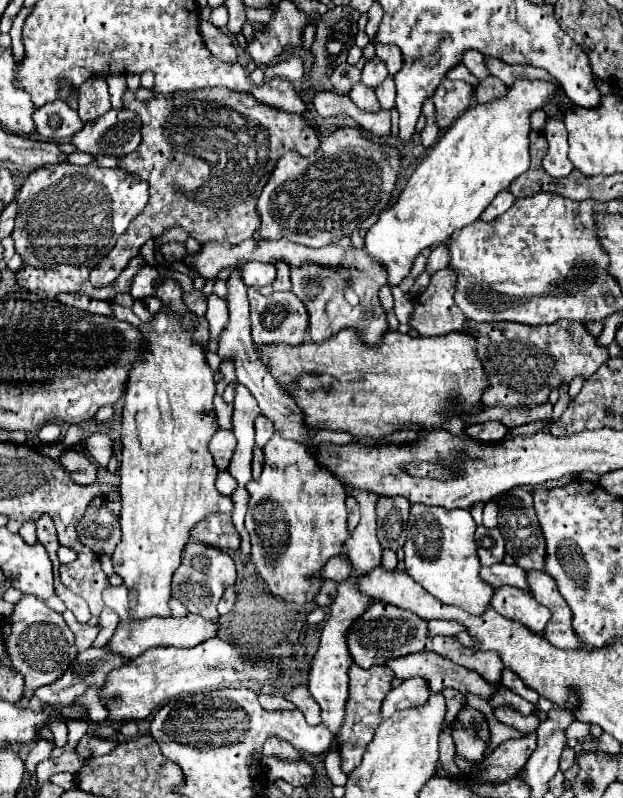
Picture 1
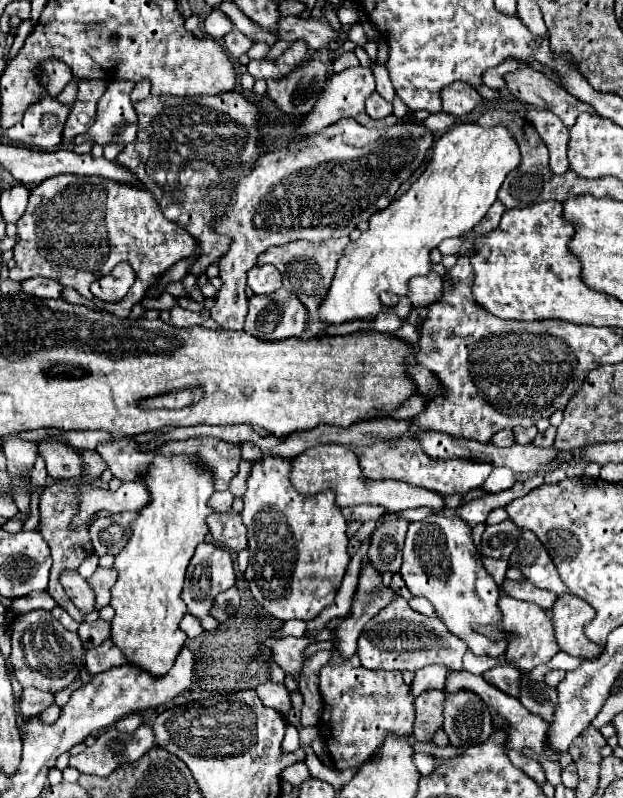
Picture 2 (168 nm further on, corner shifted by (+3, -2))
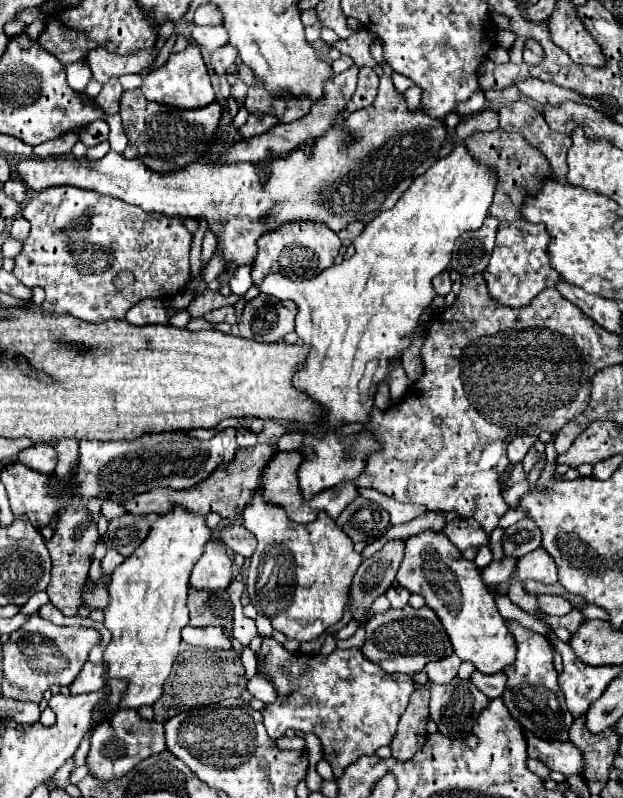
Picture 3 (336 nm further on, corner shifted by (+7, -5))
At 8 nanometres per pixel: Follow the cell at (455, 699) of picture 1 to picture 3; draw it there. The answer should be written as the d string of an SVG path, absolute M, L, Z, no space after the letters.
M423 686L411 694L409 706L399 720L397 736L391 742L393 758L405 762L425 744L427 722L429 722L429 688Z

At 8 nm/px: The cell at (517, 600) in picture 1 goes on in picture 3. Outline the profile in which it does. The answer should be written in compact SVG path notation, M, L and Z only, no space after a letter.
M507 620L507 628L515 636L517 658L503 670L507 674L507 688L503 694L505 706L525 730L545 740L567 740L573 716L569 714L565 706L565 696L557 686L557 672L553 668L553 646L545 636L521 626L517 620Z

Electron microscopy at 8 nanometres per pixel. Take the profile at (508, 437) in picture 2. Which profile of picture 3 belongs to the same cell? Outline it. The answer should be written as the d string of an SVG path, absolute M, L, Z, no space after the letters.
M517 436L513 440L507 442L507 458L511 462L521 462L523 456L527 454L527 450L533 446L535 438L533 436Z

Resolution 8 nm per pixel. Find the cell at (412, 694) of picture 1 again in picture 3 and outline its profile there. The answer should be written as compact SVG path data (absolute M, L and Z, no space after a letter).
M451 654L449 658L441 658L437 662L429 662L425 666L425 672L429 676L429 684L441 684L441 686L447 686L449 682L453 682L453 678L457 676L457 670L459 670L459 664L461 660Z

